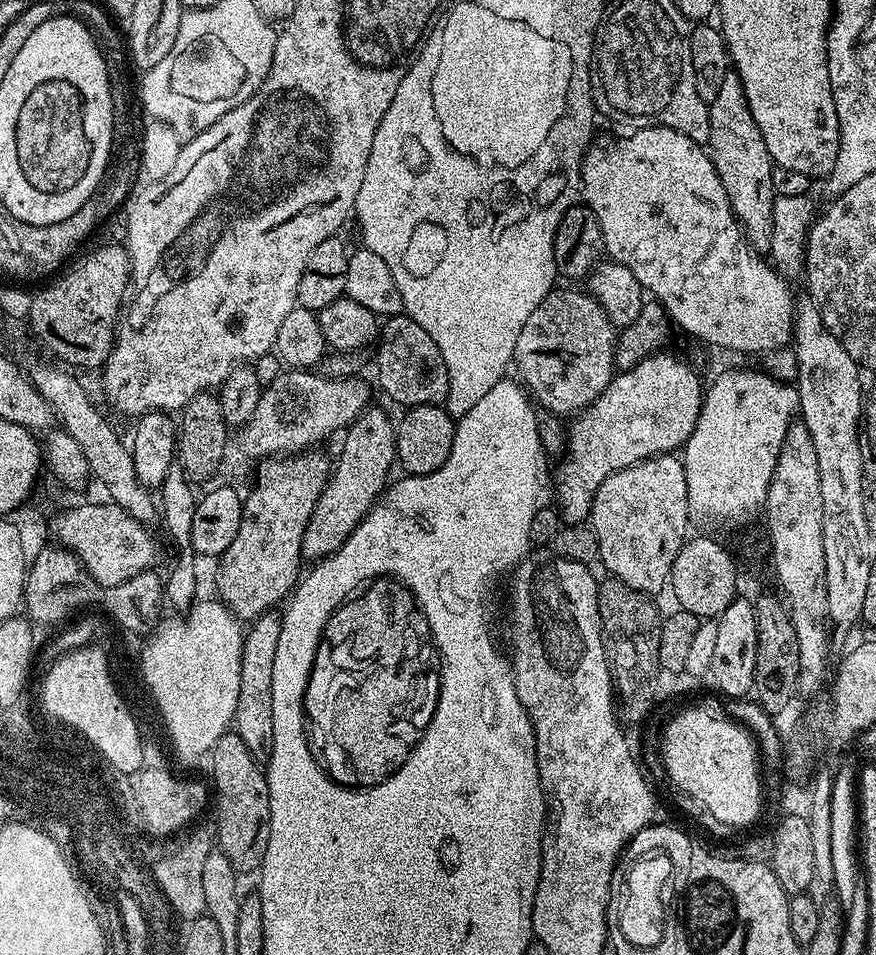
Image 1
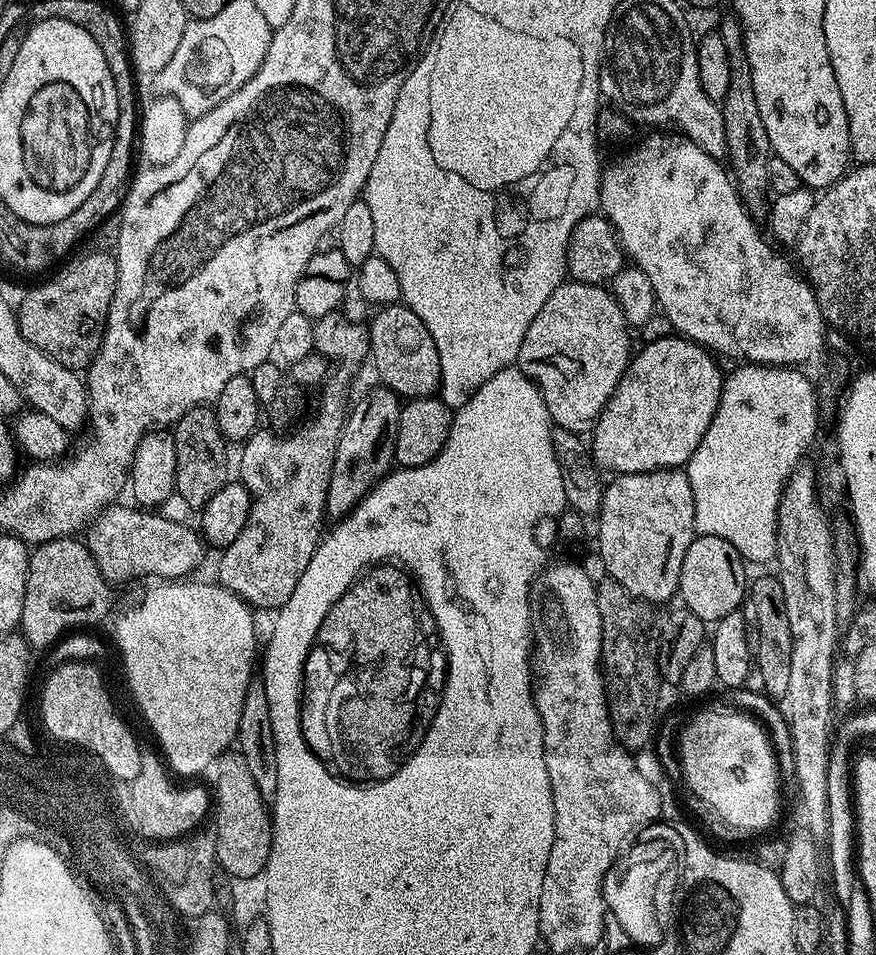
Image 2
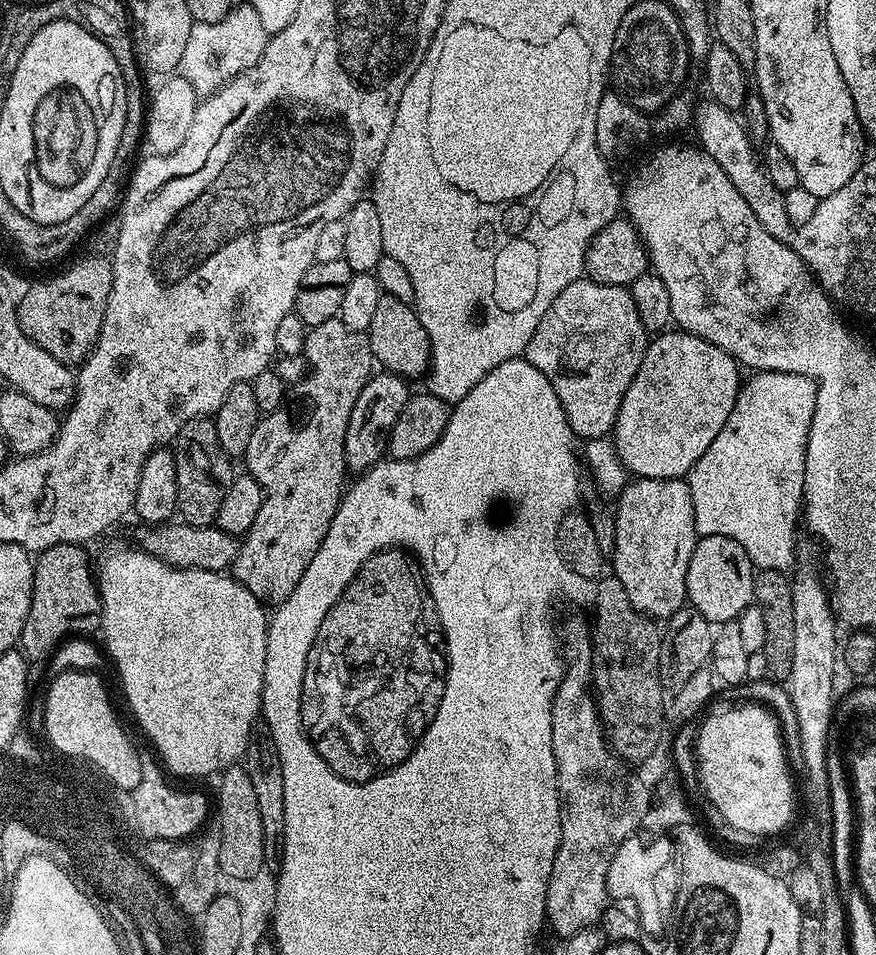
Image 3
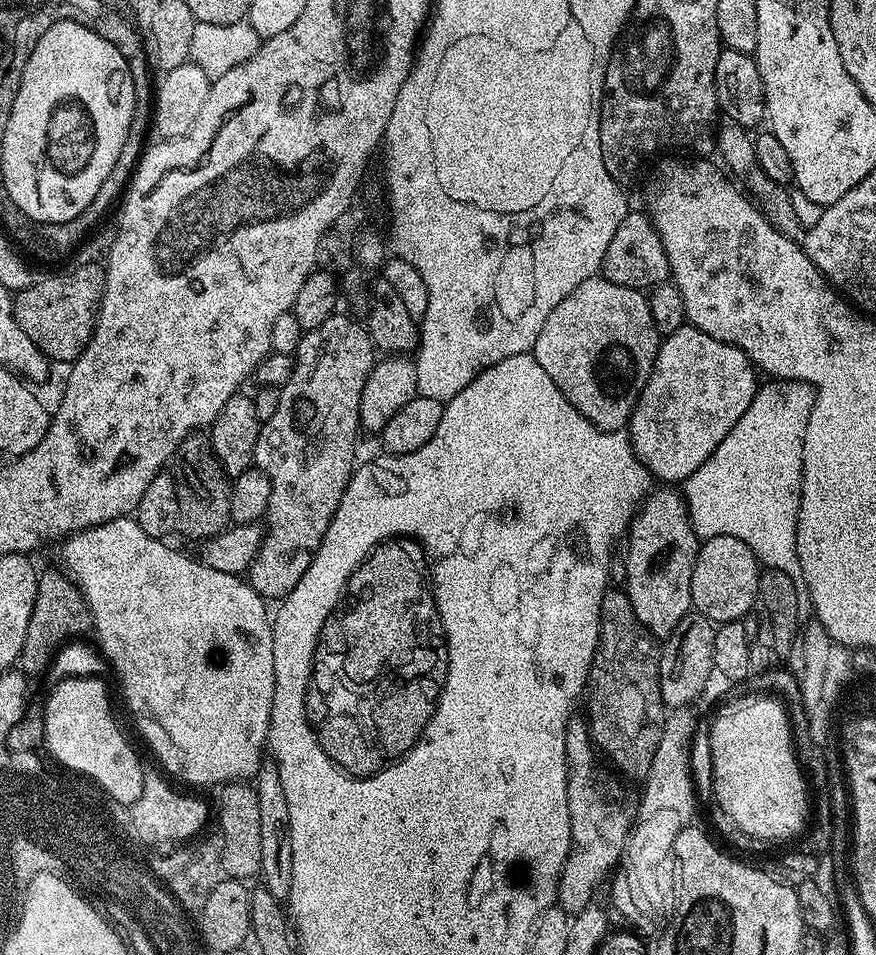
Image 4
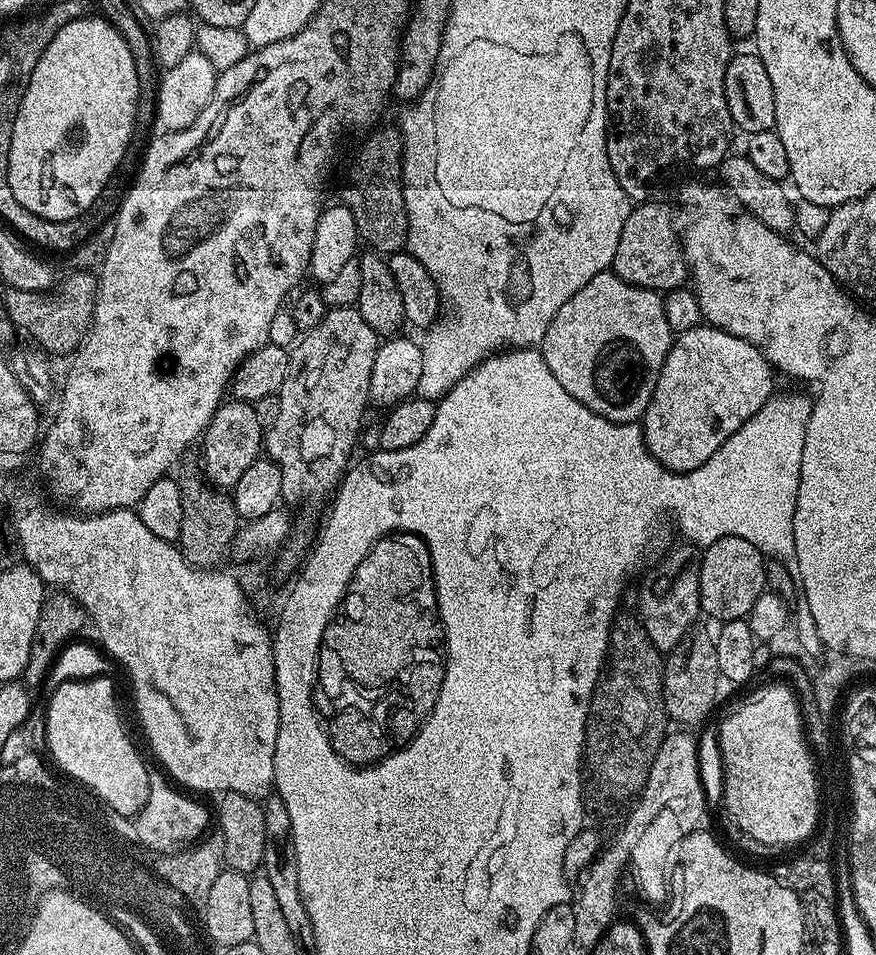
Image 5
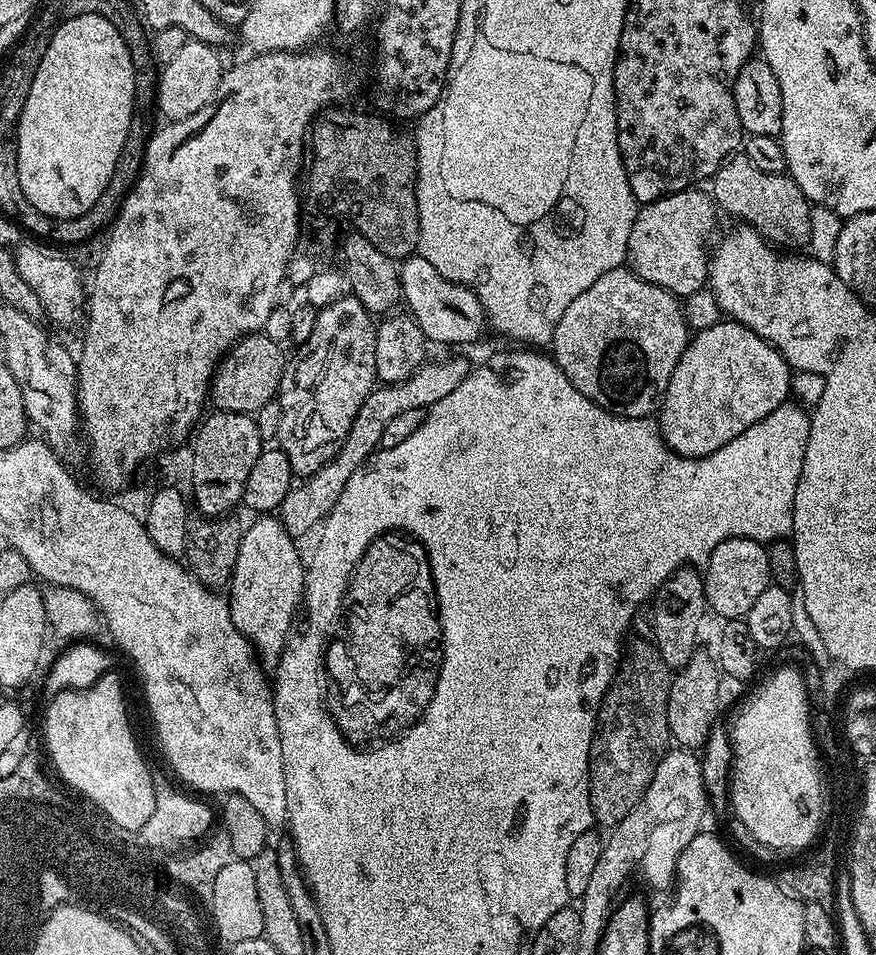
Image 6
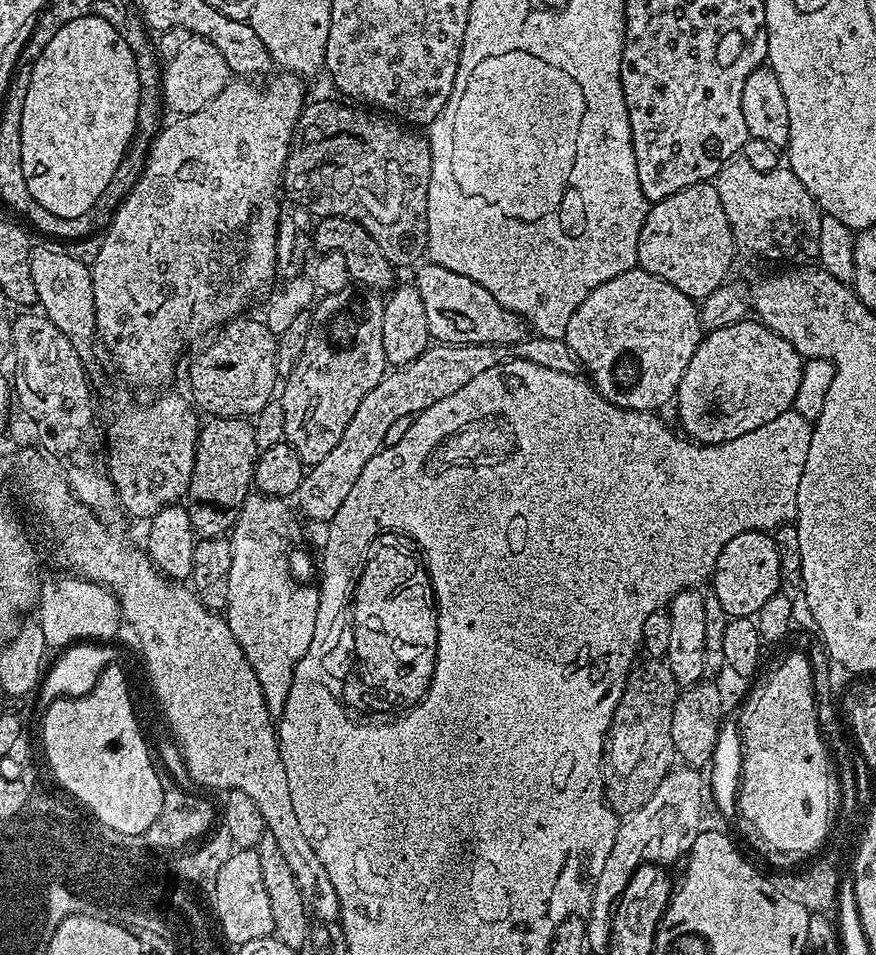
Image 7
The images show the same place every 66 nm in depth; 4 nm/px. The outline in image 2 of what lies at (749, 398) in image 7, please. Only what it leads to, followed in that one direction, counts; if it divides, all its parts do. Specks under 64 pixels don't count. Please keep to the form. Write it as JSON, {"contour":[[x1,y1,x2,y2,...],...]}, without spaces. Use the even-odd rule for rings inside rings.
{"contour":[[679,334,660,336,653,344,637,351,628,364,626,374,618,382,610,402,596,419,590,453,600,470,609,468,612,474,653,472,659,468,683,469,698,450,706,430,720,405,725,373,716,365,717,357,701,344,685,340]]}

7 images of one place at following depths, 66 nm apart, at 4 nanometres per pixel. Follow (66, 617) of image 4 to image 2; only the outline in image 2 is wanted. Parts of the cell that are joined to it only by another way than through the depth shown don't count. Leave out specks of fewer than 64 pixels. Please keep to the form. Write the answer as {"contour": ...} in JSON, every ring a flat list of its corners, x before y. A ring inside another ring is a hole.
{"contour":[[64,537,37,545,29,553,26,592,23,594,19,623,21,635,33,651,51,649,64,636,65,627,70,631,89,627,89,622,96,624,109,612,114,604,114,594,110,588,109,581,101,575,100,568,92,552,89,551,87,543,81,539]]}

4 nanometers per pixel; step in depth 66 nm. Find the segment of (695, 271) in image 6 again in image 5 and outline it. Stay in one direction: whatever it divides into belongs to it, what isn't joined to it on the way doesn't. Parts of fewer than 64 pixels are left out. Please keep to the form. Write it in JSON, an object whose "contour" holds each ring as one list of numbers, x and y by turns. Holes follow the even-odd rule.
{"contour":[[640,202,632,209,632,213,626,218,626,226,622,226,622,239,618,241,618,254,614,254,614,262,611,271,616,273,628,284,639,288,649,288,661,294,673,292,676,288,685,287,690,276,688,263,684,261,684,249,678,228,672,225,672,212,664,204,652,204,653,202]]}

